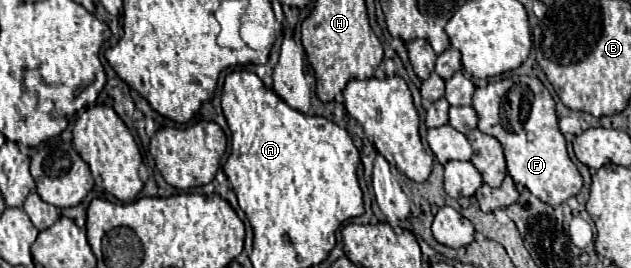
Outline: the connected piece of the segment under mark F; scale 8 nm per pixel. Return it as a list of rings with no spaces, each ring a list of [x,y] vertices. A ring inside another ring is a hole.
[[[518,76],[518,78],[502,78],[496,82],[490,82],[484,88],[476,88],[474,92],[474,102],[472,108],[478,112],[478,128],[488,134],[494,136],[502,148],[504,148],[504,156],[506,156],[506,164],[508,164],[508,174],[514,178],[516,184],[526,186],[538,200],[550,204],[550,206],[558,206],[562,202],[566,202],[570,196],[576,196],[582,188],[582,176],[576,168],[576,164],[570,160],[568,152],[566,152],[566,140],[562,136],[562,132],[558,130],[558,116],[556,116],[556,102],[552,98],[552,94],[548,92],[548,88],[534,76]],[[516,84],[524,84],[526,94],[532,94],[530,100],[530,114],[526,116],[528,120],[524,120],[526,124],[522,126],[510,126],[508,118],[502,116],[502,106],[506,96],[510,94],[512,86]]]

